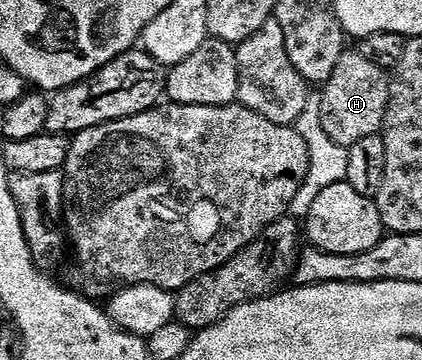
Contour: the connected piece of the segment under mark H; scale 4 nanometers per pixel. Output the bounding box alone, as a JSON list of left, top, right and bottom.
[318,50,391,148]

